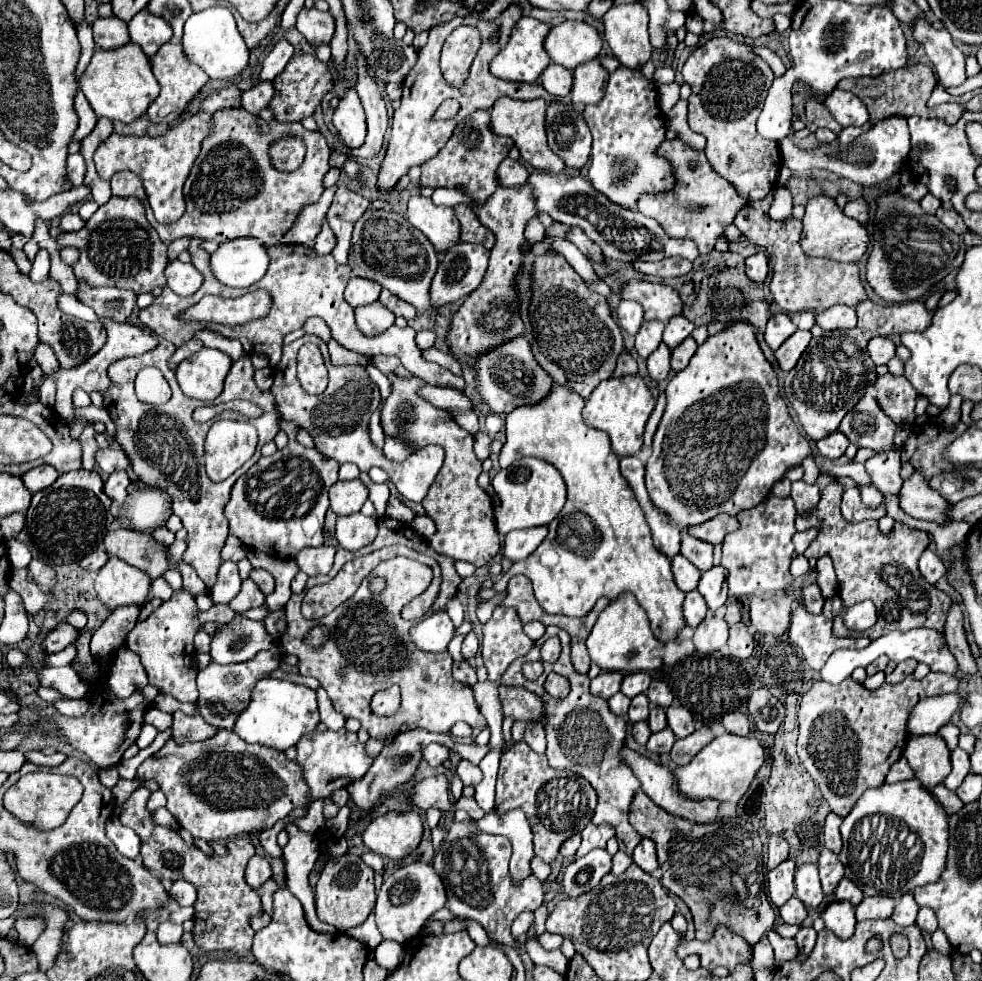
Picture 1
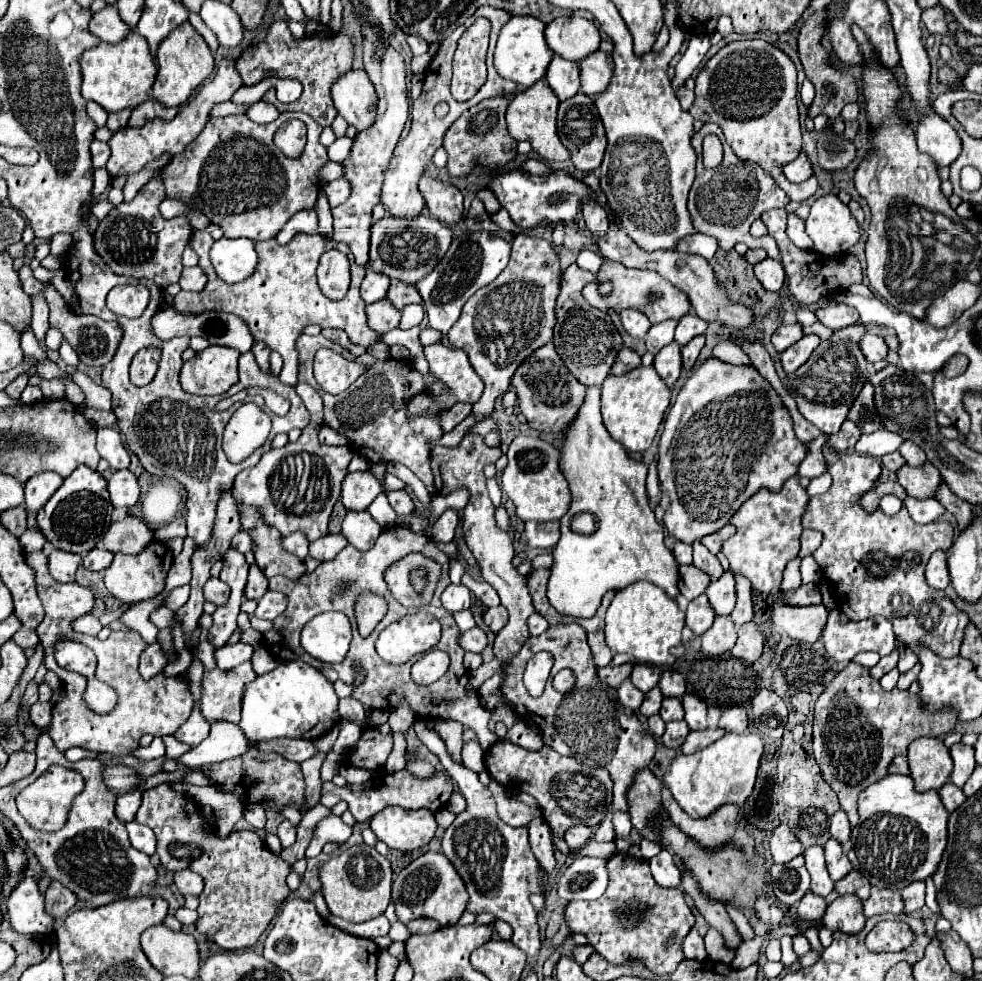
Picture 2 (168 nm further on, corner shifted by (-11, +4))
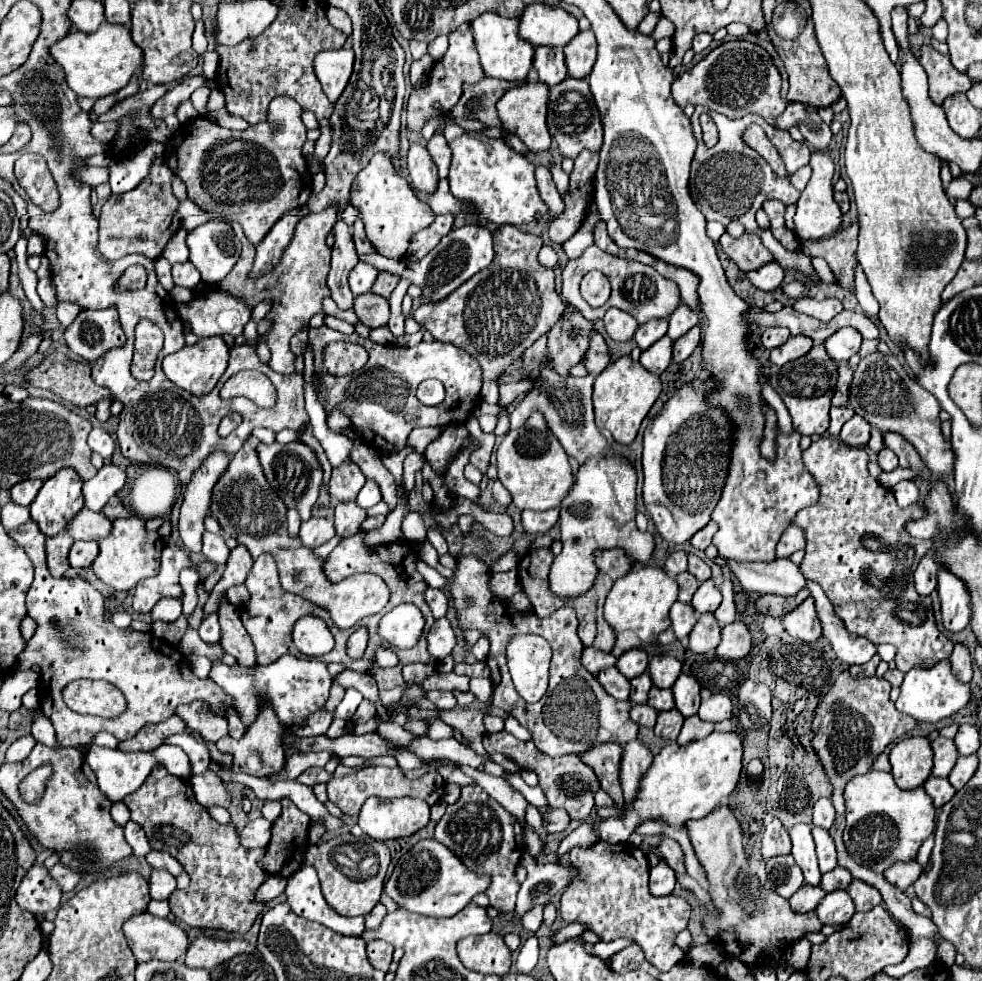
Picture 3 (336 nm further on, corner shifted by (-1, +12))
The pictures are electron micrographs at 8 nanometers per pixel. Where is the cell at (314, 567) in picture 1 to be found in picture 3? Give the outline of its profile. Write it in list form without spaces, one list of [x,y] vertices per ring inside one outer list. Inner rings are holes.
[[[312,517],[310,521],[304,521],[300,527],[300,541],[308,549],[316,549],[330,541],[336,535],[332,519],[316,519]]]

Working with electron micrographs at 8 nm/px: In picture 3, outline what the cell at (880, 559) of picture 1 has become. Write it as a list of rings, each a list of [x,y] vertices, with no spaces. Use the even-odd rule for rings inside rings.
[[[820,437],[802,453],[802,459],[806,469],[810,471],[810,475],[820,487],[818,503],[798,511],[798,515],[794,517],[794,523],[804,529],[808,541],[806,555],[800,565],[802,575],[806,579],[816,581],[824,589],[830,603],[834,605],[836,615],[844,621],[850,633],[866,637],[872,643],[892,643],[896,647],[896,657],[894,657],[896,669],[906,673],[910,671],[910,667],[918,663],[928,667],[930,663],[948,659],[954,643],[936,627],[932,599],[918,595],[912,579],[918,561],[928,551],[934,549],[934,543],[930,543],[930,539],[926,541],[926,539],[910,537],[906,531],[906,523],[910,523],[910,519],[922,519],[926,511],[920,509],[920,505],[910,505],[906,509],[898,507],[892,491],[884,489],[880,483],[876,483],[870,477],[868,453],[860,447],[848,447],[844,443],[838,443],[832,437]],[[906,561],[908,561],[908,575],[906,575]],[[866,571],[870,571],[870,575],[866,575]],[[906,577],[908,577],[908,585],[906,585]],[[906,603],[910,603],[912,613],[906,613]]]

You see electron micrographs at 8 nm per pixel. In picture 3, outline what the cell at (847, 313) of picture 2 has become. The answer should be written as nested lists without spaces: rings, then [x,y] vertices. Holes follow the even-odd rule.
[[[802,297],[794,303],[794,309],[798,313],[804,313],[804,315],[810,315],[814,319],[820,319],[820,321],[830,321],[834,315],[838,315],[844,307],[842,303],[836,299],[836,297],[826,297],[822,301],[814,299],[814,297]]]

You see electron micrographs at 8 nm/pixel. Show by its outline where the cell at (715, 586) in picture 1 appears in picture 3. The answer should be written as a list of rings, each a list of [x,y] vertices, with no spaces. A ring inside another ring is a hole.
[[[712,579],[700,583],[698,591],[692,597],[692,607],[696,609],[696,613],[714,613],[718,609],[718,605],[722,603],[722,593],[720,589],[714,585]]]

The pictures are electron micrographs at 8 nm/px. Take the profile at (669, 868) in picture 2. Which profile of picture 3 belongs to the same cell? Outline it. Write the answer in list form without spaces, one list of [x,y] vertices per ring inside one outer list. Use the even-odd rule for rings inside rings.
[[[660,859],[658,865],[650,867],[650,893],[652,895],[656,895],[656,897],[668,895],[668,893],[672,893],[674,885],[676,885],[676,875],[664,859]]]

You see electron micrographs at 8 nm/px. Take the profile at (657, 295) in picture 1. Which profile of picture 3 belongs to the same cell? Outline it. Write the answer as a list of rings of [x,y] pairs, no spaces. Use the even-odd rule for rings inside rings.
[[[588,247],[582,257],[578,259],[572,259],[566,263],[564,271],[562,271],[562,299],[566,303],[572,303],[582,315],[586,315],[586,319],[590,321],[596,321],[596,319],[602,319],[604,313],[610,309],[610,307],[618,307],[626,313],[630,313],[638,323],[646,323],[650,319],[662,319],[662,317],[668,317],[678,305],[680,305],[680,293],[678,293],[678,285],[674,285],[670,279],[658,275],[658,271],[654,271],[650,265],[642,265],[638,261],[626,261],[622,257],[616,257],[616,255],[610,255],[610,253],[604,253],[600,251],[598,247]],[[592,269],[598,269],[602,271],[610,283],[612,283],[612,295],[610,299],[602,305],[602,307],[590,307],[578,287],[580,287],[580,279],[584,273],[592,271]]]

